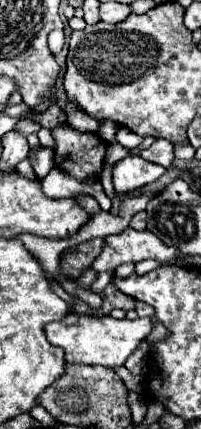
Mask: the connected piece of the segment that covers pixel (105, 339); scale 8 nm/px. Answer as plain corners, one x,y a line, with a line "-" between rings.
70,312
60,322
50,322
44,332
50,344
60,346
66,352
66,362
72,364
88,364
88,366
108,366
118,368
124,366
126,358
140,348
140,344
150,336
154,324
150,318
112,318
112,316
78,316

